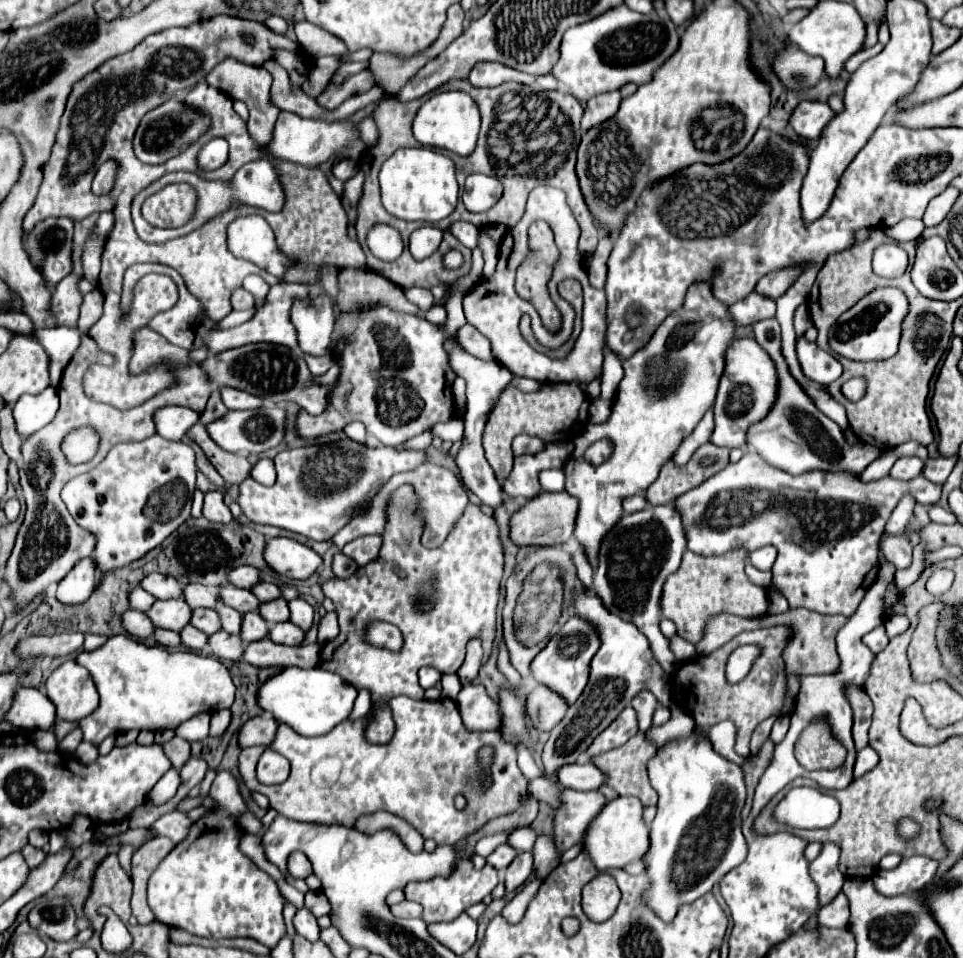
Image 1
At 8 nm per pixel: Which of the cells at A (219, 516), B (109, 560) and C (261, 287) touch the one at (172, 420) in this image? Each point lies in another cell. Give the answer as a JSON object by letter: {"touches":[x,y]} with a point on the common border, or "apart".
{"A":"apart","B":{"touches":[166,438]},"C":"apart"}

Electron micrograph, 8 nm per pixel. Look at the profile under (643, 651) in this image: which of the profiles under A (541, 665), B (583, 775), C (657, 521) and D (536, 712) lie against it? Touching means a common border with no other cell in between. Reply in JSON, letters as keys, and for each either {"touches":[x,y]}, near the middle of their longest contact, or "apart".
{"A":{"touches":[592,656]},"B":{"touches":[567,763]},"C":{"touches":[635,626]},"D":{"touches":[559,721]}}

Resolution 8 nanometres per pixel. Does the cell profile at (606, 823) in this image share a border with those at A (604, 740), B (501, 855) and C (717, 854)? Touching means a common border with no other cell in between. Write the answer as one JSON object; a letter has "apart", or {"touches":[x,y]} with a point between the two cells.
{"A":"apart","B":"apart","C":{"touches":[648,843]}}

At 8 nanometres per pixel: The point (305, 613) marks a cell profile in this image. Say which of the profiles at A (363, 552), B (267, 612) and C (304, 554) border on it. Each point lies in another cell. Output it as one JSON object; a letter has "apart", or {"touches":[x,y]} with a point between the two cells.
{"A":"apart","B":{"touches":[288,611]},"C":"apart"}

